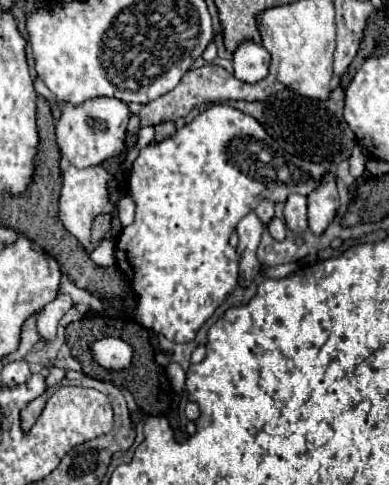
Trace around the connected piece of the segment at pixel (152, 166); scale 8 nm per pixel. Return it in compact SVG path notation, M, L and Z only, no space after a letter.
M211 104L205 112L201 112L191 124L185 124L183 128L179 128L173 136L155 142L155 144L147 144L145 148L139 150L139 156L133 160L133 168L127 172L127 194L133 198L137 210L135 210L135 222L129 228L123 228L123 234L119 238L115 256L117 262L121 266L121 270L127 274L127 278L133 284L133 290L137 292L139 300L137 300L137 308L133 312L133 320L143 324L145 328L163 334L167 340L173 342L191 342L197 336L197 330L213 316L215 308L221 306L221 302L233 292L233 288L237 286L239 280L239 256L237 252L229 246L229 236L235 230L237 222L247 216L249 212L253 212L257 208L257 204L261 200L271 200L271 202L285 202L289 194L309 194L315 186L317 180L321 178L321 174L325 172L325 168L309 162L309 160L301 160L297 156L287 154L283 148L279 148L279 144L263 130L263 126L249 114L243 114L239 110L235 110L229 104Z

